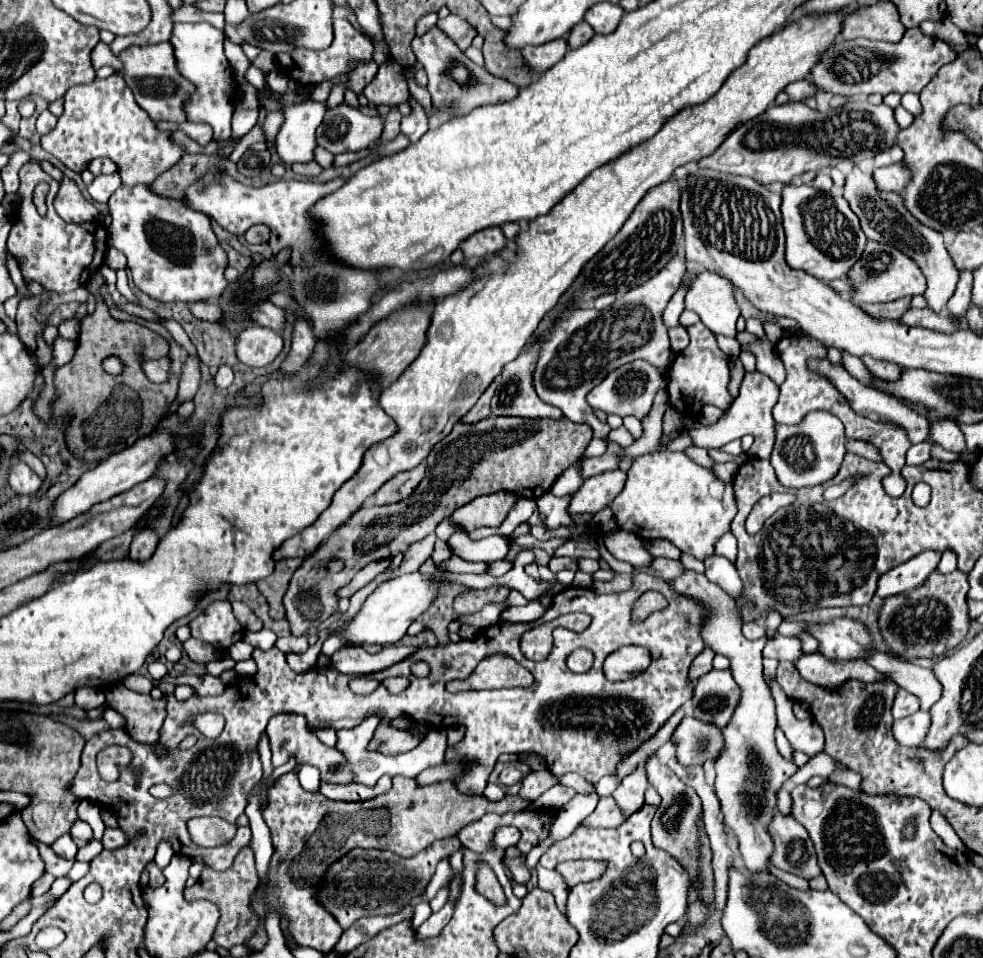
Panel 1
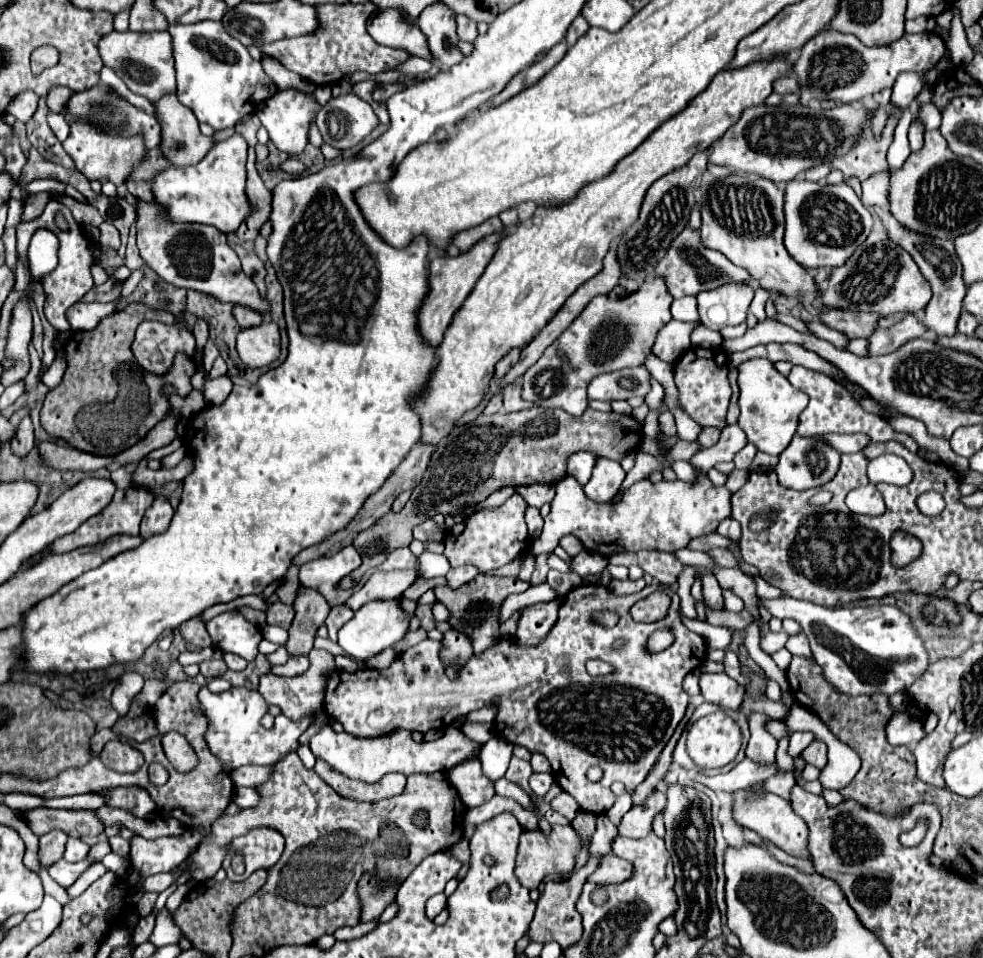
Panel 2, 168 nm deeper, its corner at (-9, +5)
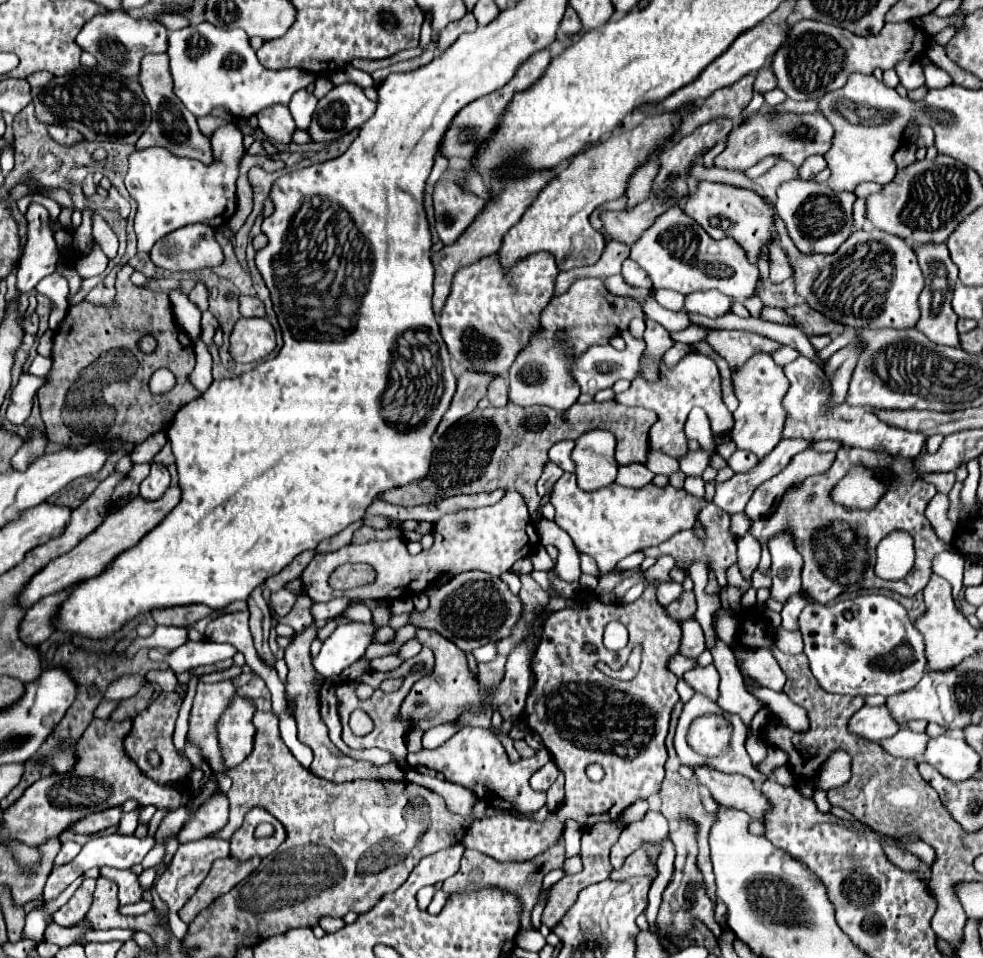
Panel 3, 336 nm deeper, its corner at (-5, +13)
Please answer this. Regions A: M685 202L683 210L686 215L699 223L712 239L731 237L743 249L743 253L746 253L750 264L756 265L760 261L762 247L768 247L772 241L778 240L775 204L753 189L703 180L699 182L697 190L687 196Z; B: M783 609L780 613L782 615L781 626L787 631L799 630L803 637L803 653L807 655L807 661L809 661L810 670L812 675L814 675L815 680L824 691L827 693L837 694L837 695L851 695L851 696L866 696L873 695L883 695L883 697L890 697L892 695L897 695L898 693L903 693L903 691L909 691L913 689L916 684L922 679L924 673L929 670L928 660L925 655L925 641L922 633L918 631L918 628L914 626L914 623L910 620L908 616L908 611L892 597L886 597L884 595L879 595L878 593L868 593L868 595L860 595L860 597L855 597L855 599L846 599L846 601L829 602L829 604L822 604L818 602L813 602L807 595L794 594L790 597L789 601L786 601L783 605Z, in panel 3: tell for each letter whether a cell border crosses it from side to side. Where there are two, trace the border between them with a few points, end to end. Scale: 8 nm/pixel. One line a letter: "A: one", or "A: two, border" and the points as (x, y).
A: one
B: two, border (811, 601), (799, 612), (797, 618), (799, 629)

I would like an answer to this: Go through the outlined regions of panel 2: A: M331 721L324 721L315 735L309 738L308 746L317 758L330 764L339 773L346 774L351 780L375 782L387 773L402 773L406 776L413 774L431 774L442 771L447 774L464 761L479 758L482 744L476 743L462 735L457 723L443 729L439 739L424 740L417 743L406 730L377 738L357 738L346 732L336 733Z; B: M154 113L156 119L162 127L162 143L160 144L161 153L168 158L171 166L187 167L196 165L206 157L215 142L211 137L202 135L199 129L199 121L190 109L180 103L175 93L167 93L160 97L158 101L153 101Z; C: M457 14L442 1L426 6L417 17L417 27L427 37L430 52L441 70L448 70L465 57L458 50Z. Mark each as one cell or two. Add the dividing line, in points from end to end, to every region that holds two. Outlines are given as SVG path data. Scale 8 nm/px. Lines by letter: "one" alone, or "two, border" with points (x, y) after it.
A: one
B: one
C: one

